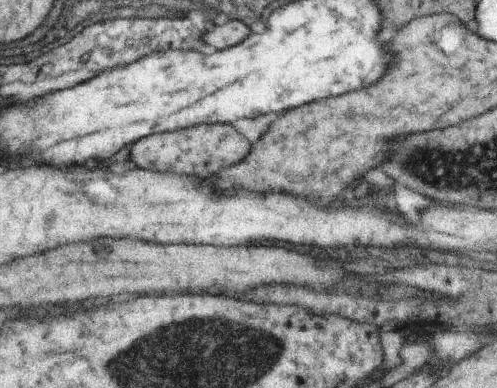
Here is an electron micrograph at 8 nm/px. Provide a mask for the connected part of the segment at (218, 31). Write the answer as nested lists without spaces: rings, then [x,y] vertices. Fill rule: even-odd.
[[[238,19],[222,20],[209,25],[204,31],[203,40],[206,44],[214,46],[216,50],[221,51],[237,45],[253,34],[246,23]]]

